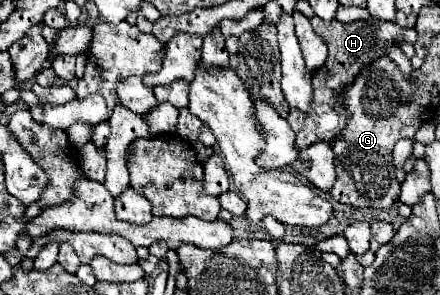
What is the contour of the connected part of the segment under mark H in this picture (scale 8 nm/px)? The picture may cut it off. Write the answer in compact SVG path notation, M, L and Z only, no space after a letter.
M313 17L311 25L317 31L317 35L321 35L321 39L327 43L329 57L327 57L325 65L313 73L315 103L311 107L311 113L307 113L307 115L299 113L297 119L287 117L289 125L293 127L293 131L297 135L295 143L299 149L305 149L317 141L333 141L345 129L349 111L347 111L347 107L343 107L343 95L345 95L345 89L355 81L355 77L359 75L359 71L363 69L363 65L367 61L375 61L375 59L383 57L385 49L389 45L393 45L395 39L401 39L407 43L415 43L415 39L417 39L415 29L403 29L393 21L383 21L383 19L375 19L375 17L369 17L369 21L353 21L353 23L341 23L337 19L323 21L319 17Z

